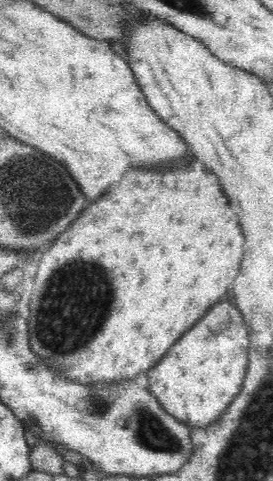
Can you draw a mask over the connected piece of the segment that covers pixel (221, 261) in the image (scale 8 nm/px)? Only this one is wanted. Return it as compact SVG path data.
M192 159L186 167L174 167L170 171L134 169L120 183L110 187L110 191L106 191L102 199L88 205L82 211L82 215L70 225L70 229L66 229L58 239L43 249L43 256L38 262L38 273L29 302L28 327L32 352L38 353L45 364L57 371L61 377L84 385L135 380L142 371L148 372L152 369L166 355L166 351L206 315L204 311L226 299L228 289L240 274L241 259L244 255L242 227L240 221L234 217L234 211L228 199L224 197L222 187L218 187L216 181L218 179L214 179L214 175L206 171L206 167L196 159Z

